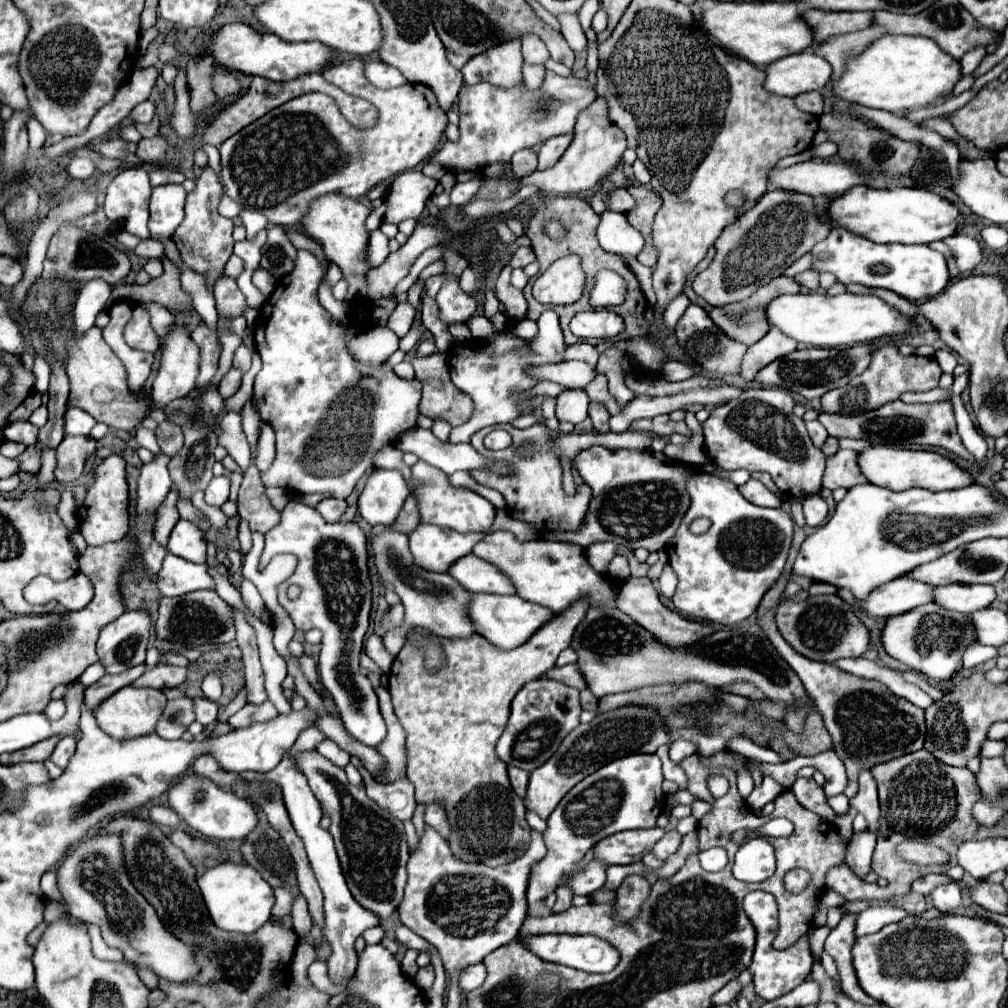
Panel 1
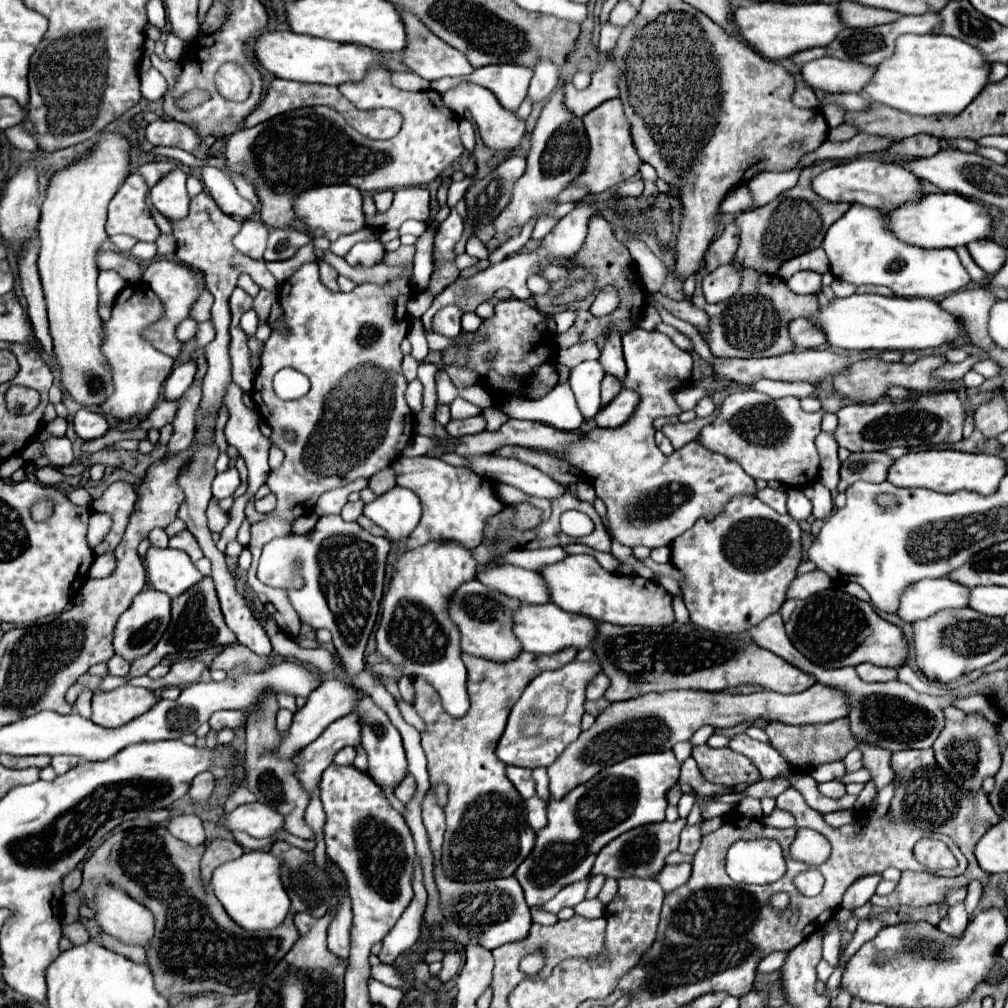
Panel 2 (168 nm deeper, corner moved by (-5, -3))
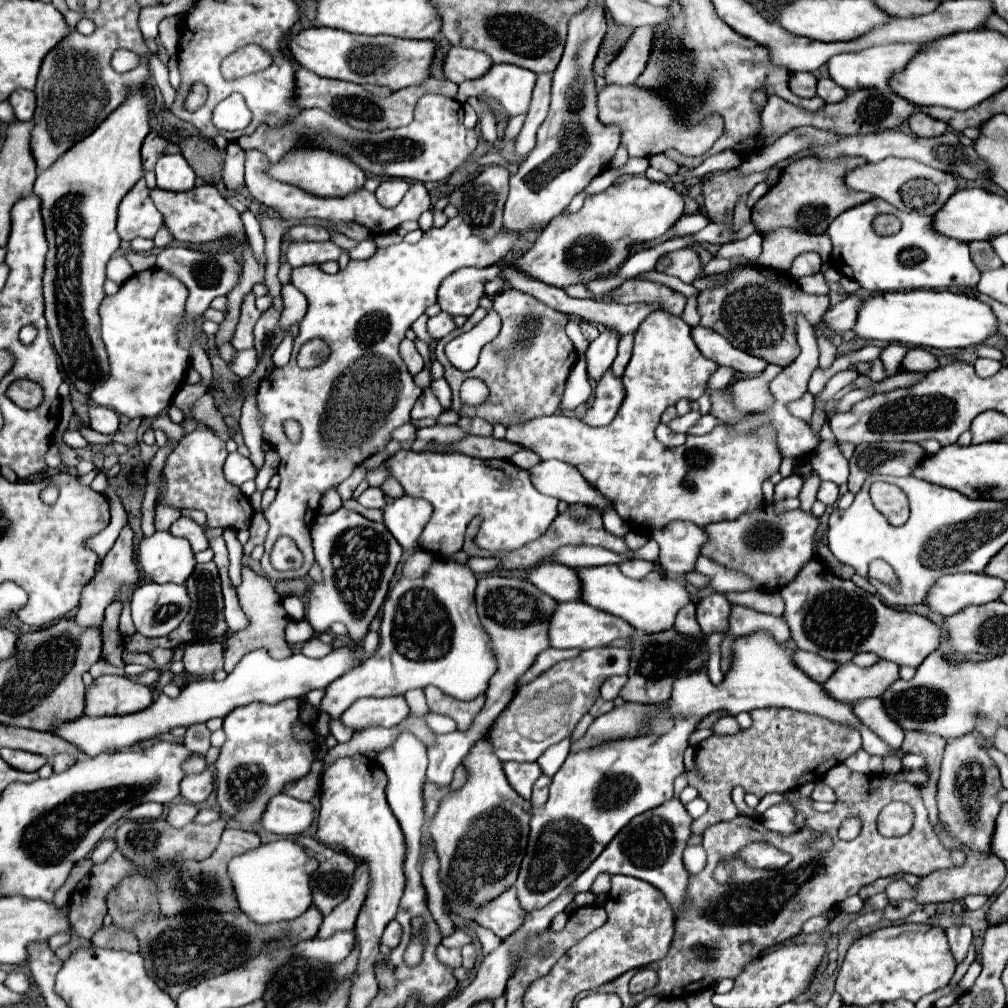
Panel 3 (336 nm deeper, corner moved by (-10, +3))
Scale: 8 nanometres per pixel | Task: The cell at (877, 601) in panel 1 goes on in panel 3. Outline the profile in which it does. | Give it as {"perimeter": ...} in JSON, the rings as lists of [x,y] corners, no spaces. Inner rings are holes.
{"perimeter":[[[949,574],[941,576],[927,592],[925,606],[941,616],[951,616],[971,604],[987,604],[1003,592],[1003,580],[985,574]]]}

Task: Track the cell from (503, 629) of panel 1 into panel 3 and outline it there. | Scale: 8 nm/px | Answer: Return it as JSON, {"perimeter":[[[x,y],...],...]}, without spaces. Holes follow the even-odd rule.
{"perimeter":[[[581,600],[557,604],[551,618],[549,618],[549,644],[553,648],[587,650],[587,648],[607,646],[609,642],[613,642],[617,638],[629,638],[631,634],[633,634],[633,628],[625,620],[621,620],[617,616],[611,616],[603,610],[591,608],[589,604],[583,604]]]}

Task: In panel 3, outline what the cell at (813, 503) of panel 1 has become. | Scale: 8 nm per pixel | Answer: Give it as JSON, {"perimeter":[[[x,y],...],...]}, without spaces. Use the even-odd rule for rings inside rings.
{"perimeter":[[[821,482],[819,492],[817,492],[817,500],[821,500],[821,502],[827,504],[827,506],[833,506],[833,504],[837,502],[837,496],[839,496],[839,488],[837,488],[837,484]]]}

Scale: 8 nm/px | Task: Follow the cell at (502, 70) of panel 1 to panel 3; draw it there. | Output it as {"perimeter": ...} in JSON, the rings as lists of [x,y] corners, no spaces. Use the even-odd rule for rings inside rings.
{"perimeter":[[[493,64],[491,70],[477,80],[465,80],[459,84],[457,100],[461,104],[471,96],[491,96],[503,104],[509,118],[525,114],[531,102],[531,92],[535,86],[537,74],[513,64]]]}

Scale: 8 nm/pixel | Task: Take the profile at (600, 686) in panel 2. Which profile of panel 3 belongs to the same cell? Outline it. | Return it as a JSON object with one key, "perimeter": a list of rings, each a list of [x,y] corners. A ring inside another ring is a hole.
{"perimeter":[[[611,676],[601,686],[601,698],[603,700],[615,700],[619,696],[619,688],[627,682],[627,676]]]}

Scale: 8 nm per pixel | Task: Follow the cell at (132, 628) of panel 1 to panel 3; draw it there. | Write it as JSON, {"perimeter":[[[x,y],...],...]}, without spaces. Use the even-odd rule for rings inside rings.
{"perimeter":[[[147,582],[131,598],[135,630],[147,638],[161,638],[173,632],[189,612],[187,588],[179,584]]]}

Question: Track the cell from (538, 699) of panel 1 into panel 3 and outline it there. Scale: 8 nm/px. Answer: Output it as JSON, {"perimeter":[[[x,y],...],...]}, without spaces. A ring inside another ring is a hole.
{"perimeter":[[[591,648],[583,650],[579,656],[571,660],[563,660],[531,680],[529,684],[521,686],[511,704],[499,714],[491,728],[491,742],[493,750],[499,760],[517,760],[517,762],[535,762],[549,746],[561,742],[563,738],[571,736],[577,722],[583,714],[589,712],[593,702],[599,696],[599,688],[603,680],[611,674],[627,674],[631,654],[625,648]],[[531,698],[541,698],[539,704],[521,704],[533,702]]]}

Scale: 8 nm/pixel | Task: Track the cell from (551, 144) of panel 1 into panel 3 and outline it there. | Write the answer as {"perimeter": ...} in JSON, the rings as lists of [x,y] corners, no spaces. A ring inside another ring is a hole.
{"perimeter":[[[587,6],[581,14],[573,16],[569,22],[569,34],[567,34],[567,44],[563,58],[553,72],[553,88],[551,88],[551,108],[537,130],[537,144],[527,156],[527,160],[521,162],[517,174],[511,176],[511,188],[509,188],[509,198],[505,202],[505,212],[503,212],[503,228],[507,232],[533,232],[539,228],[545,228],[551,218],[563,214],[567,204],[575,194],[579,194],[597,174],[609,168],[609,160],[613,158],[617,146],[619,146],[619,128],[615,126],[605,126],[597,118],[597,90],[593,82],[593,60],[597,56],[599,44],[605,36],[607,30],[607,20],[605,20],[605,10],[603,6]]]}

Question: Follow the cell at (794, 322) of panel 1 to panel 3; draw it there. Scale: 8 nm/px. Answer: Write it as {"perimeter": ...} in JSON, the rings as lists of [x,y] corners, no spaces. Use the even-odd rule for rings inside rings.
{"perimeter":[[[909,290],[881,292],[865,298],[857,312],[855,336],[863,340],[899,342],[921,348],[965,348],[985,342],[997,330],[997,318],[991,308],[971,296],[949,290]]]}

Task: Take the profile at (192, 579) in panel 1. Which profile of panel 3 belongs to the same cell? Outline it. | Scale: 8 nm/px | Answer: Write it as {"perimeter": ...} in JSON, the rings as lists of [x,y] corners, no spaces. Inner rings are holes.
{"perimeter":[[[155,532],[139,544],[139,566],[157,584],[185,584],[195,568],[191,544],[169,532]]]}

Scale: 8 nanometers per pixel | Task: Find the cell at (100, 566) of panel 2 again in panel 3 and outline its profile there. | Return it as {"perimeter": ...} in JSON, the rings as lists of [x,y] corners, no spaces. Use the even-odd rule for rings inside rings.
{"perimeter":[[[129,522],[121,528],[119,532],[119,538],[113,546],[113,550],[110,550],[105,558],[101,562],[101,572],[97,578],[93,578],[85,588],[83,588],[83,594],[81,594],[81,600],[79,600],[79,608],[77,608],[77,616],[75,620],[79,620],[79,624],[83,626],[101,626],[103,622],[103,612],[105,608],[115,600],[119,588],[123,584],[131,584],[131,582],[137,582],[139,580],[139,570],[137,570],[137,564],[133,560],[133,530],[129,526]]]}

